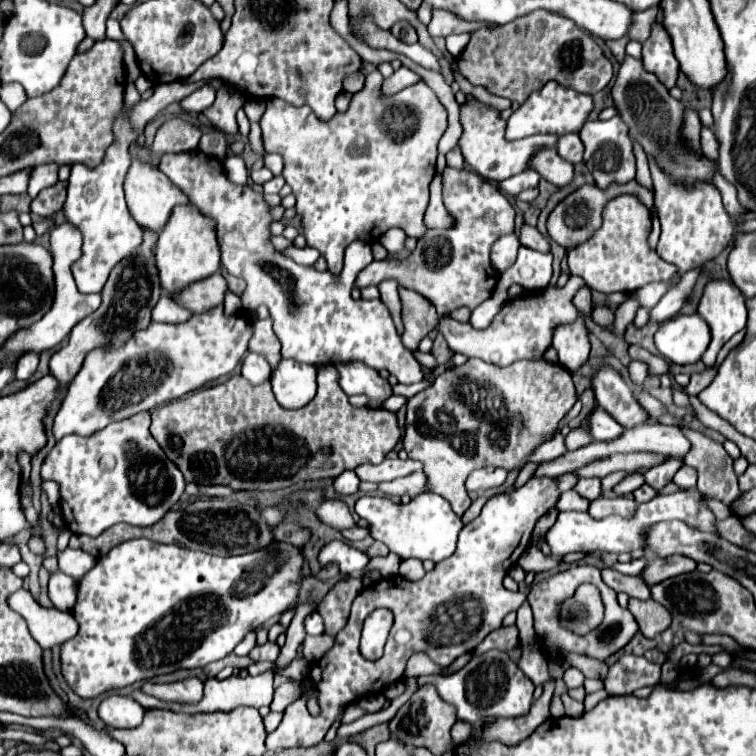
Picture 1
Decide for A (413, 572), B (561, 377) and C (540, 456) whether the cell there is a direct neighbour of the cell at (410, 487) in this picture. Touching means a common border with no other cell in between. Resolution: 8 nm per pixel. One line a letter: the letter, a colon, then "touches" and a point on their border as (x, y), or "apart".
A: apart
B: touches (427, 479)
C: apart

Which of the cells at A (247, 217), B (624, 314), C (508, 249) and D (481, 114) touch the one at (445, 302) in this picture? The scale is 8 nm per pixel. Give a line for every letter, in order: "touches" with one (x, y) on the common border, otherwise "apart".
A: touches (360, 271)
B: apart
C: touches (490, 252)
D: touches (480, 175)

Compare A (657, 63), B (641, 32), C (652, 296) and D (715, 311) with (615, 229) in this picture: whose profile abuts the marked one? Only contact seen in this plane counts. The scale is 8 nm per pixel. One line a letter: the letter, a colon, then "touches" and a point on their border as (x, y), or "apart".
A: apart
B: apart
C: touches (650, 283)
D: apart

